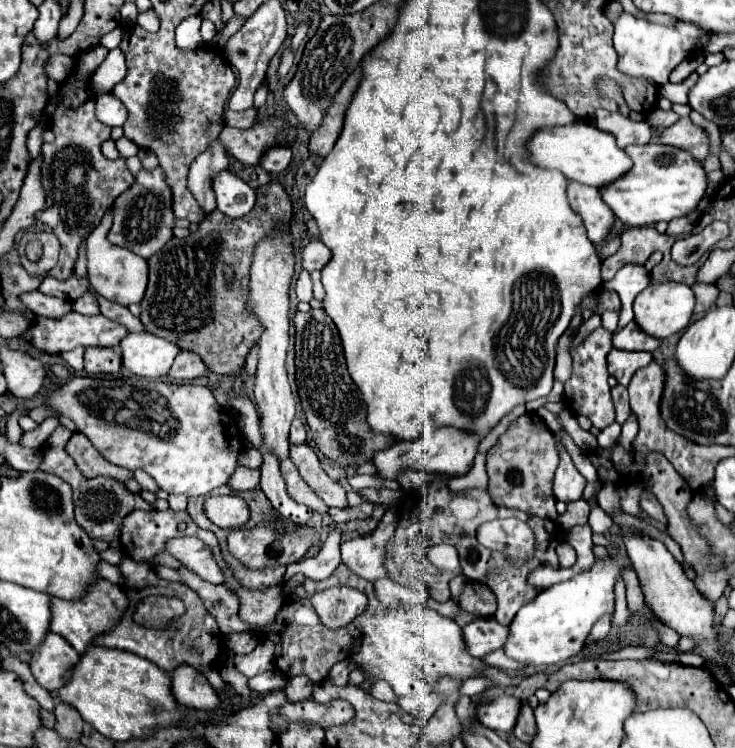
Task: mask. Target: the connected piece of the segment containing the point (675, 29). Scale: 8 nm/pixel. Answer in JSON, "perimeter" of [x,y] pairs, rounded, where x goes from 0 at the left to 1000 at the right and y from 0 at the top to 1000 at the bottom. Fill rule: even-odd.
{"perimeter":[[[846,16],[835,27],[835,64],[844,75],[844,94],[857,102],[887,104],[893,112],[906,112],[912,96],[950,64],[952,45],[958,43],[941,29],[920,27],[912,35],[898,35],[879,24]]]}

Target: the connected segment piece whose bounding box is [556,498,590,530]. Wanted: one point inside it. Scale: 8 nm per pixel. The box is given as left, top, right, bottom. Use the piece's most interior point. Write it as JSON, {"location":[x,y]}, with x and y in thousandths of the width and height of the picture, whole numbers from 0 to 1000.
{"location":[785,684]}

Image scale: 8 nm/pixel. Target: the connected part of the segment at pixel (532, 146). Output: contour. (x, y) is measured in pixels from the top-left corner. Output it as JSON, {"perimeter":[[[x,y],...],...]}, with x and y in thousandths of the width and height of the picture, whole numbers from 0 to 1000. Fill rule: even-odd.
{"perimeter":[[[786,160],[778,168],[748,168],[748,171],[735,171],[727,176],[716,193],[718,211],[724,219],[740,222],[740,225],[754,225],[765,230],[770,238],[784,241],[789,246],[800,249],[824,249],[833,241],[844,238],[849,230],[860,225],[860,214],[844,201],[835,190],[835,182],[830,176],[814,174],[805,166]]]}

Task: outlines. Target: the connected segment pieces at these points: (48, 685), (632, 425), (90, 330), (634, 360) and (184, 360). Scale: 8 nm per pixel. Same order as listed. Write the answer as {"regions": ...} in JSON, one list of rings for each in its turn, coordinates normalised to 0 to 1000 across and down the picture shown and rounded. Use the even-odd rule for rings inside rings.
{"regions":[[[[65,845],[54,864],[44,872],[41,896],[65,925],[73,925],[84,917],[87,906],[93,906],[93,898],[106,880],[109,874],[87,853],[82,853],[82,848]]],[[[859,552],[857,559],[846,567],[846,583],[844,583],[841,591],[849,594],[849,596],[857,596],[857,591],[865,583],[865,578],[868,578],[868,559],[865,559],[865,553]]],[[[93,417],[84,425],[63,425],[52,422],[52,428],[27,449],[33,457],[44,460],[54,471],[63,473],[84,473],[90,468],[101,468],[103,463],[161,463],[161,457],[174,447],[174,441],[158,430],[150,430],[139,420],[133,422],[114,422],[106,417]]],[[[833,465],[827,473],[827,497],[835,503],[846,516],[854,516],[860,500],[871,489],[882,489],[887,481],[884,471],[852,471]]],[[[245,468],[245,473],[239,476],[229,503],[237,508],[264,508],[280,500],[280,489],[278,481],[269,473],[261,473],[259,468]]]]}

